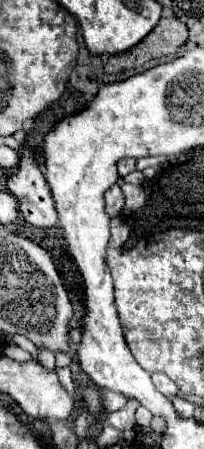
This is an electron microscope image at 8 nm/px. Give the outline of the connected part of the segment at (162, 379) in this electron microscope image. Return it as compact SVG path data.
M152 372L152 382L154 382L154 386L156 386L164 396L174 396L174 394L178 394L178 386L176 386L166 374L162 374L162 372Z

